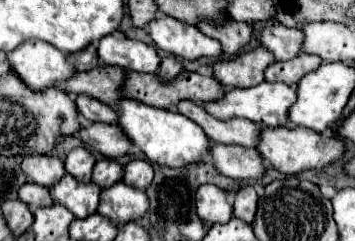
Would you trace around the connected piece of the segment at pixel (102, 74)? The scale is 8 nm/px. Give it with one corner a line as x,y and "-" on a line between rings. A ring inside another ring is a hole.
100,65
94,71
76,73
72,79
66,81
66,91
76,95
94,97
106,105
116,105
122,99
122,79
126,79
126,71
110,65

